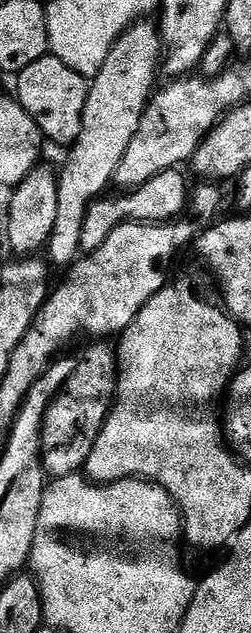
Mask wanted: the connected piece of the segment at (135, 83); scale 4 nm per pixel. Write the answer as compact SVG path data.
M137 21L125 29L122 37L114 41L110 57L106 57L100 72L91 76L86 109L82 113L82 133L78 133L78 141L67 148L68 160L65 161L64 168L59 168L58 171L58 217L54 220L54 233L46 248L47 258L53 268L68 269L77 262L81 254L82 221L86 221L88 207L107 192L104 190L108 186L113 186L118 165L122 165L122 157L126 157L126 149L130 149L130 141L134 141L134 133L138 133L138 125L148 107L148 100L154 94L157 86L156 74L159 76L162 71L164 42L160 40L159 26L155 22L148 22L152 21Z

